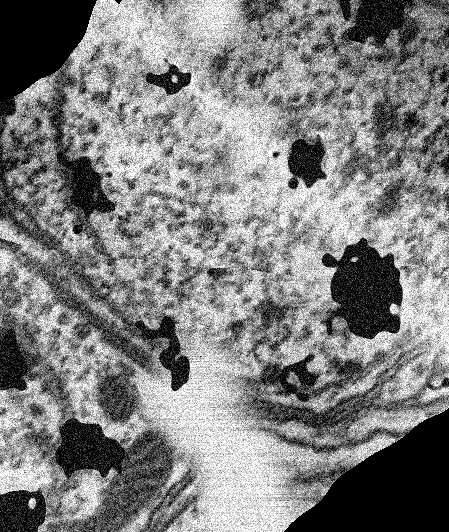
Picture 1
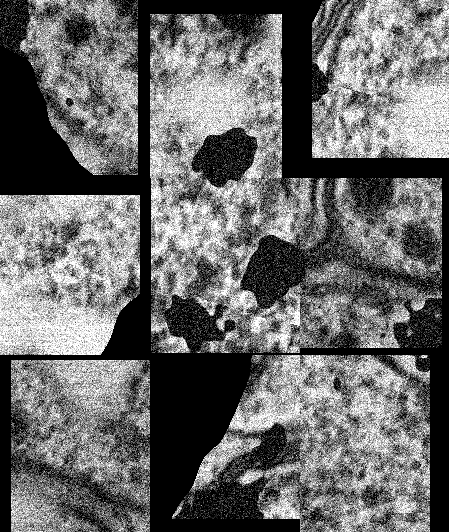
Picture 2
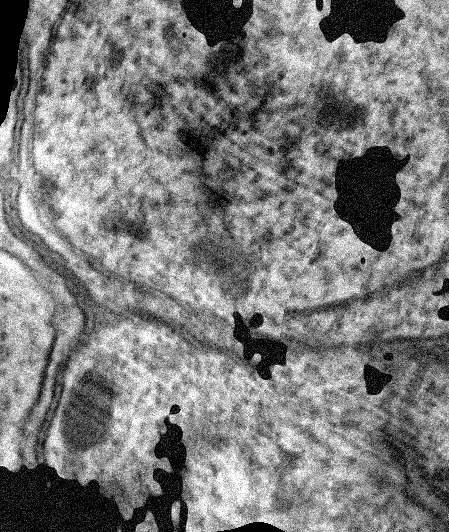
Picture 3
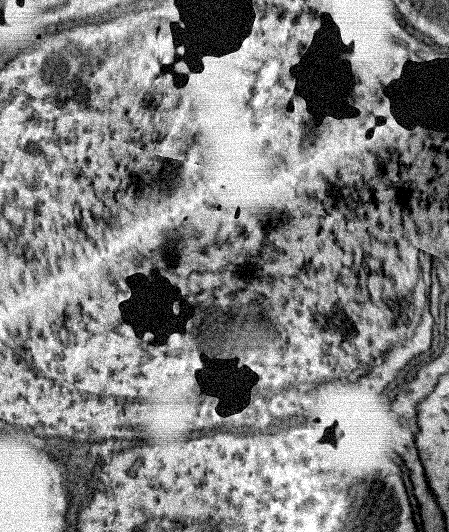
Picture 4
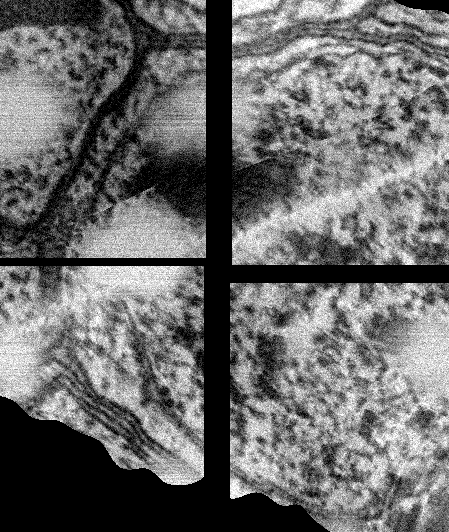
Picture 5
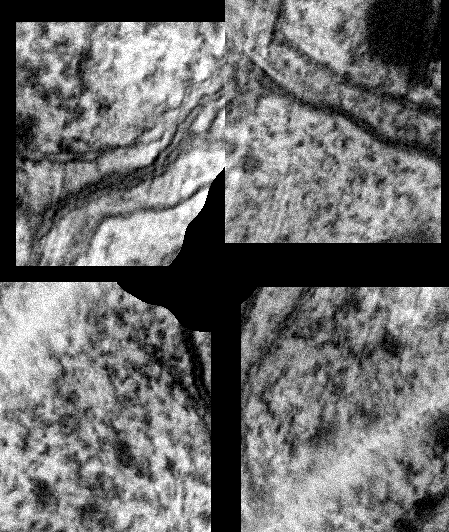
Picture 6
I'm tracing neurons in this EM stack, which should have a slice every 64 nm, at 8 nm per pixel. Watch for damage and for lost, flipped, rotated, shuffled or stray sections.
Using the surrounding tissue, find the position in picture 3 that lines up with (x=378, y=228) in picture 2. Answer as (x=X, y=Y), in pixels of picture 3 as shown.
(x=125, y=351)

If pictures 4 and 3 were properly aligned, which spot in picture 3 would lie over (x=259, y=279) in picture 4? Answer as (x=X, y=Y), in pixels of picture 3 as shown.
(x=205, y=205)

